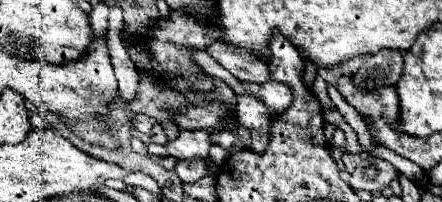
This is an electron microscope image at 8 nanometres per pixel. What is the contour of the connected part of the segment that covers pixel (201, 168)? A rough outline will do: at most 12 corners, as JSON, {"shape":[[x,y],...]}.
{"shape":[[178,160],[176,174],[184,184],[206,176],[202,160]]}

